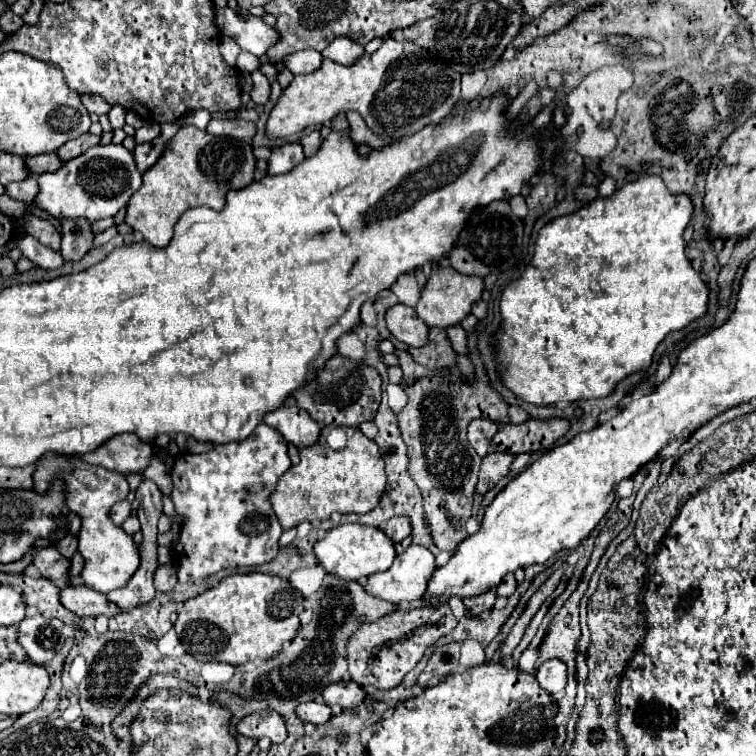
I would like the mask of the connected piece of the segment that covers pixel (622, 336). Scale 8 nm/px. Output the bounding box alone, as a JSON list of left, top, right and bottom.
[495,175,709,405]

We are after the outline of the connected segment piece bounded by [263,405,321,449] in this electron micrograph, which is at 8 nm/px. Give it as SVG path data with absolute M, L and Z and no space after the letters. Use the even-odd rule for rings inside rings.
M287 405L281 407L273 413L267 413L263 419L265 425L275 427L289 443L293 443L295 447L311 447L319 435L321 435L321 427L319 423L315 423L307 411L295 407L295 405Z

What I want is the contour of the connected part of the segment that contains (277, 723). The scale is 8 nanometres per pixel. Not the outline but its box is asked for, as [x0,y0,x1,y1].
[237,709,287,743]

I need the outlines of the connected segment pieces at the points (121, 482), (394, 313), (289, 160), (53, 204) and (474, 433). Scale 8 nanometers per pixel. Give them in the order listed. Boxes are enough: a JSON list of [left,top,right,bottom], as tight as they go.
[[33,455,139,593],[385,305,429,347],[269,143,305,175],[35,145,141,221],[467,419,499,457]]

